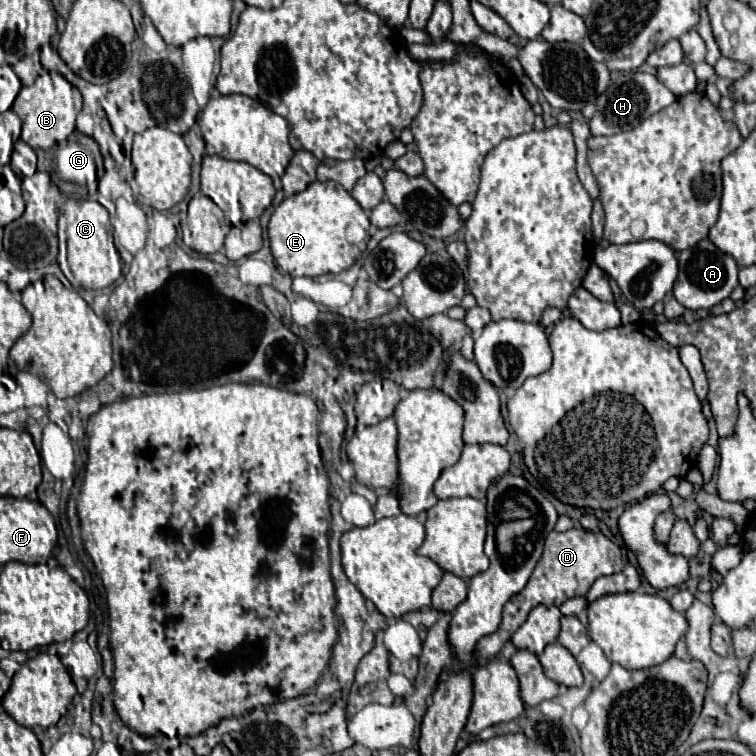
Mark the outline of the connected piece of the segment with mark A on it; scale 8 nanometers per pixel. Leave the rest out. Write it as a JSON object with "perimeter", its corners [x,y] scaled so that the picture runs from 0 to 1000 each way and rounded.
{"perimeter":[[[929,316],[921,327],[902,332],[897,340],[897,351],[899,351],[899,361],[892,374],[892,393],[907,409],[915,409],[915,411],[942,409],[944,403],[955,401],[976,377],[974,345],[966,337],[955,335],[939,316]]]}

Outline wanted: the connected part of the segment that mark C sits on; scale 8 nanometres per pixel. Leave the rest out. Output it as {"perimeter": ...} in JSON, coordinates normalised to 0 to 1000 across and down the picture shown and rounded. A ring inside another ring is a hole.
{"perimeter":[[[103,266],[95,279],[77,291],[77,351],[93,374],[111,382],[138,382],[161,364],[161,343],[148,321],[143,279],[130,266]]]}

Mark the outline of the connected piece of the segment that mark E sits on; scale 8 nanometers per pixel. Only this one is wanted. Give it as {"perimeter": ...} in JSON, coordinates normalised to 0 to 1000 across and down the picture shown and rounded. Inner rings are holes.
{"perimeter":[[[413,242],[405,253],[378,261],[354,295],[357,329],[368,356],[384,366],[421,366],[466,353],[487,321],[487,284],[447,242]]]}

